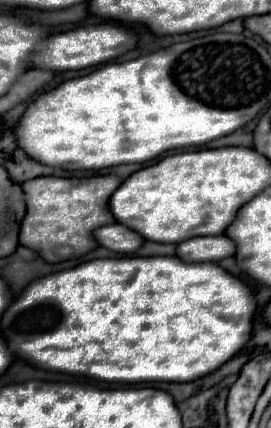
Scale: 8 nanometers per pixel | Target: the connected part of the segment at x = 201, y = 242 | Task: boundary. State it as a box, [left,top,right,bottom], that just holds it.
[178,234,236,262]

